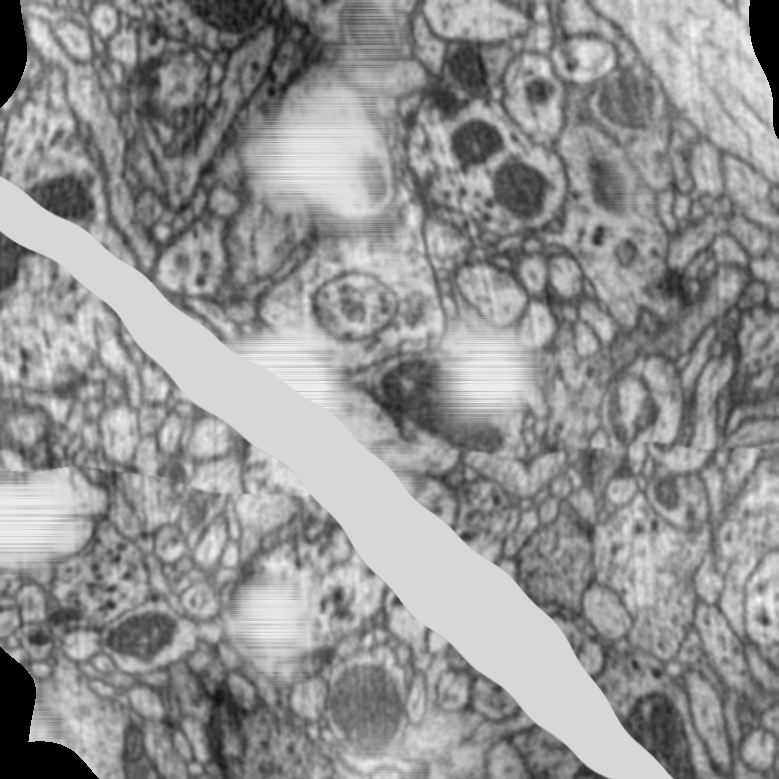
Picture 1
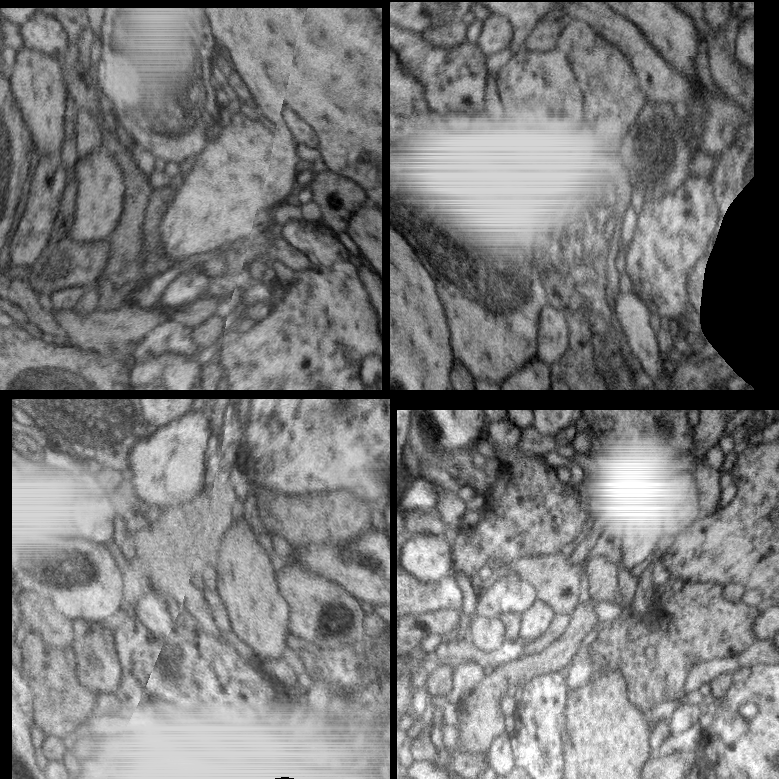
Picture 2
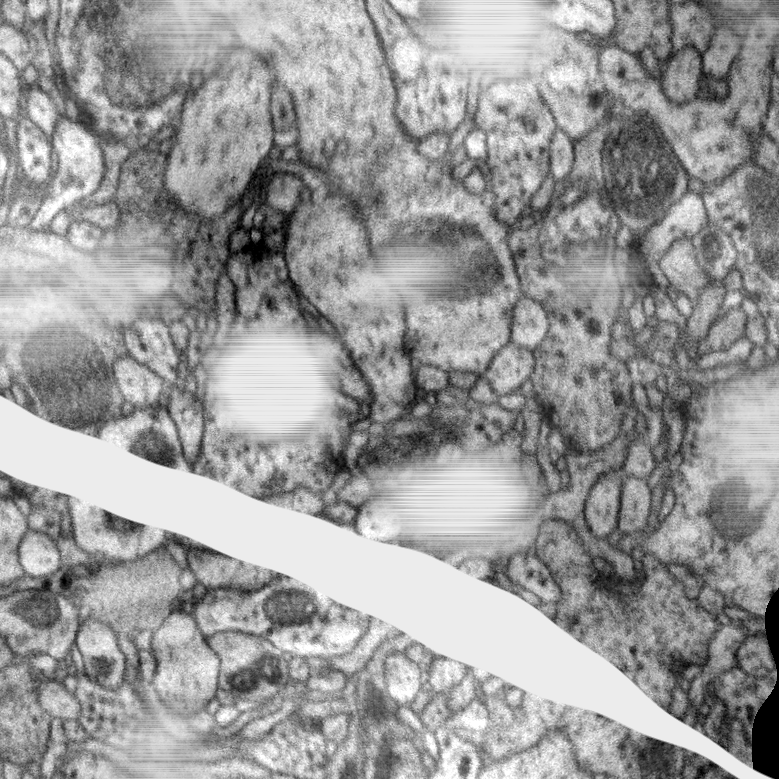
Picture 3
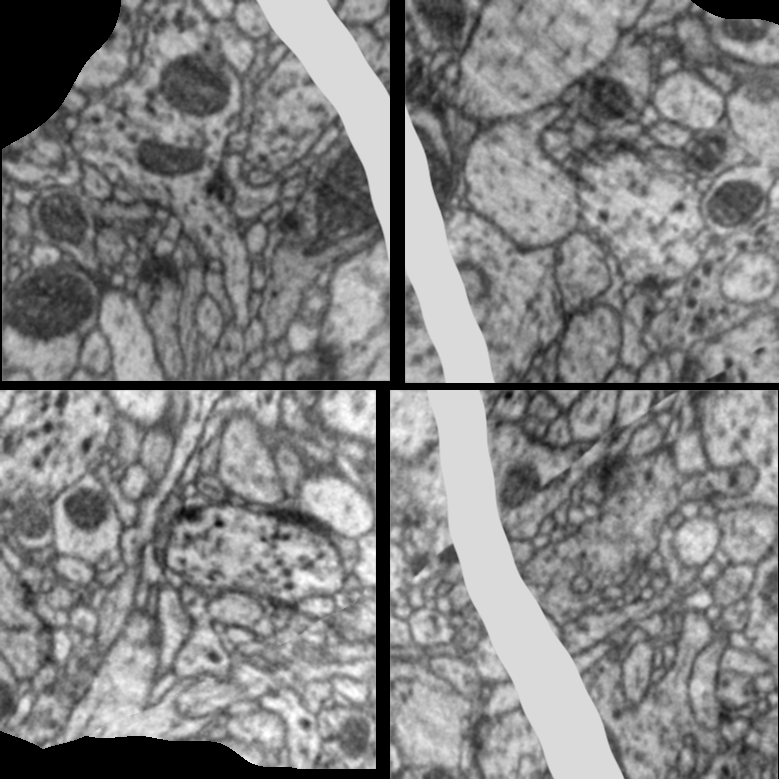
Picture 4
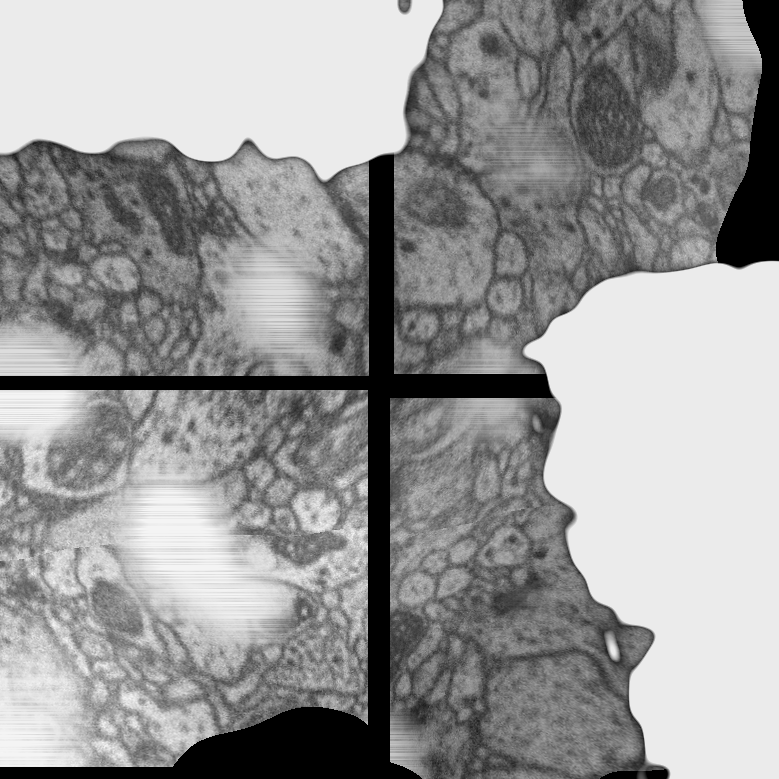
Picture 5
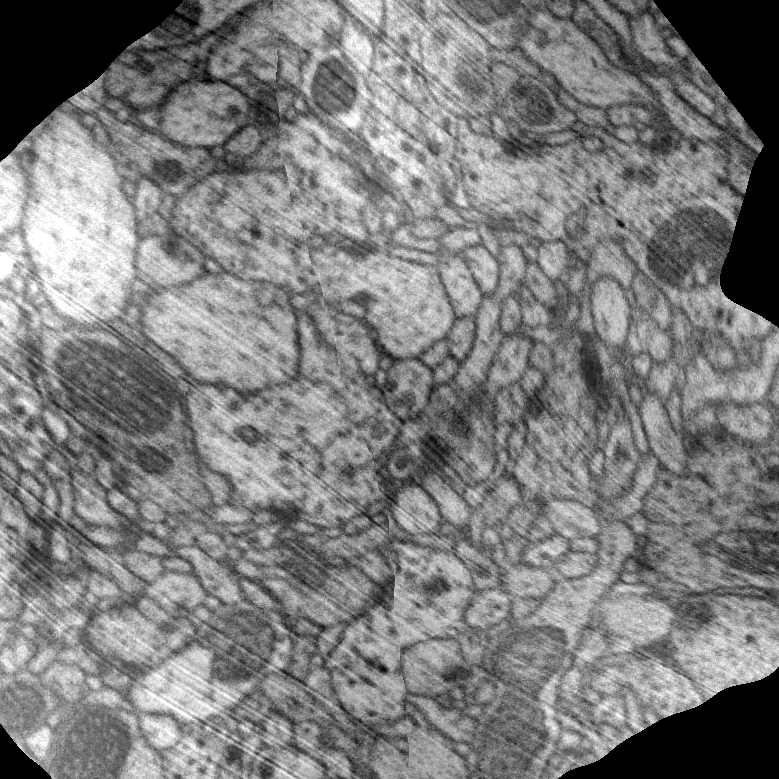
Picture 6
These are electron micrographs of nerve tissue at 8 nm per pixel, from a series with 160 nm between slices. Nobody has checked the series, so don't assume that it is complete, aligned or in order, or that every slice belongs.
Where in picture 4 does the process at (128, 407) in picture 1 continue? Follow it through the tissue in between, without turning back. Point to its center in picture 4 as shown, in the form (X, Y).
(209, 317)

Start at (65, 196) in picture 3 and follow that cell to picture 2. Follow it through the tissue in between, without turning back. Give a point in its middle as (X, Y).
(99, 210)

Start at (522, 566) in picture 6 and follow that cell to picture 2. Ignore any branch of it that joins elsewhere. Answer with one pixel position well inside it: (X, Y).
(488, 634)

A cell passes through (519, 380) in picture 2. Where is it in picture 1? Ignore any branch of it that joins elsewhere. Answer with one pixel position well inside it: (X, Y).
(566, 273)

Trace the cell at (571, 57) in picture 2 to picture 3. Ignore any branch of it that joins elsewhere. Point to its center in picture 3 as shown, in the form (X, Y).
(566, 70)

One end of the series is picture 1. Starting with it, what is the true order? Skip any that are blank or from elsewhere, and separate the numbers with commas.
1, 4, 6, 5, 3, 2

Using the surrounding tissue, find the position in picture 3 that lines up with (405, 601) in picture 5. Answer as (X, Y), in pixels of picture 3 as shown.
(382, 683)

